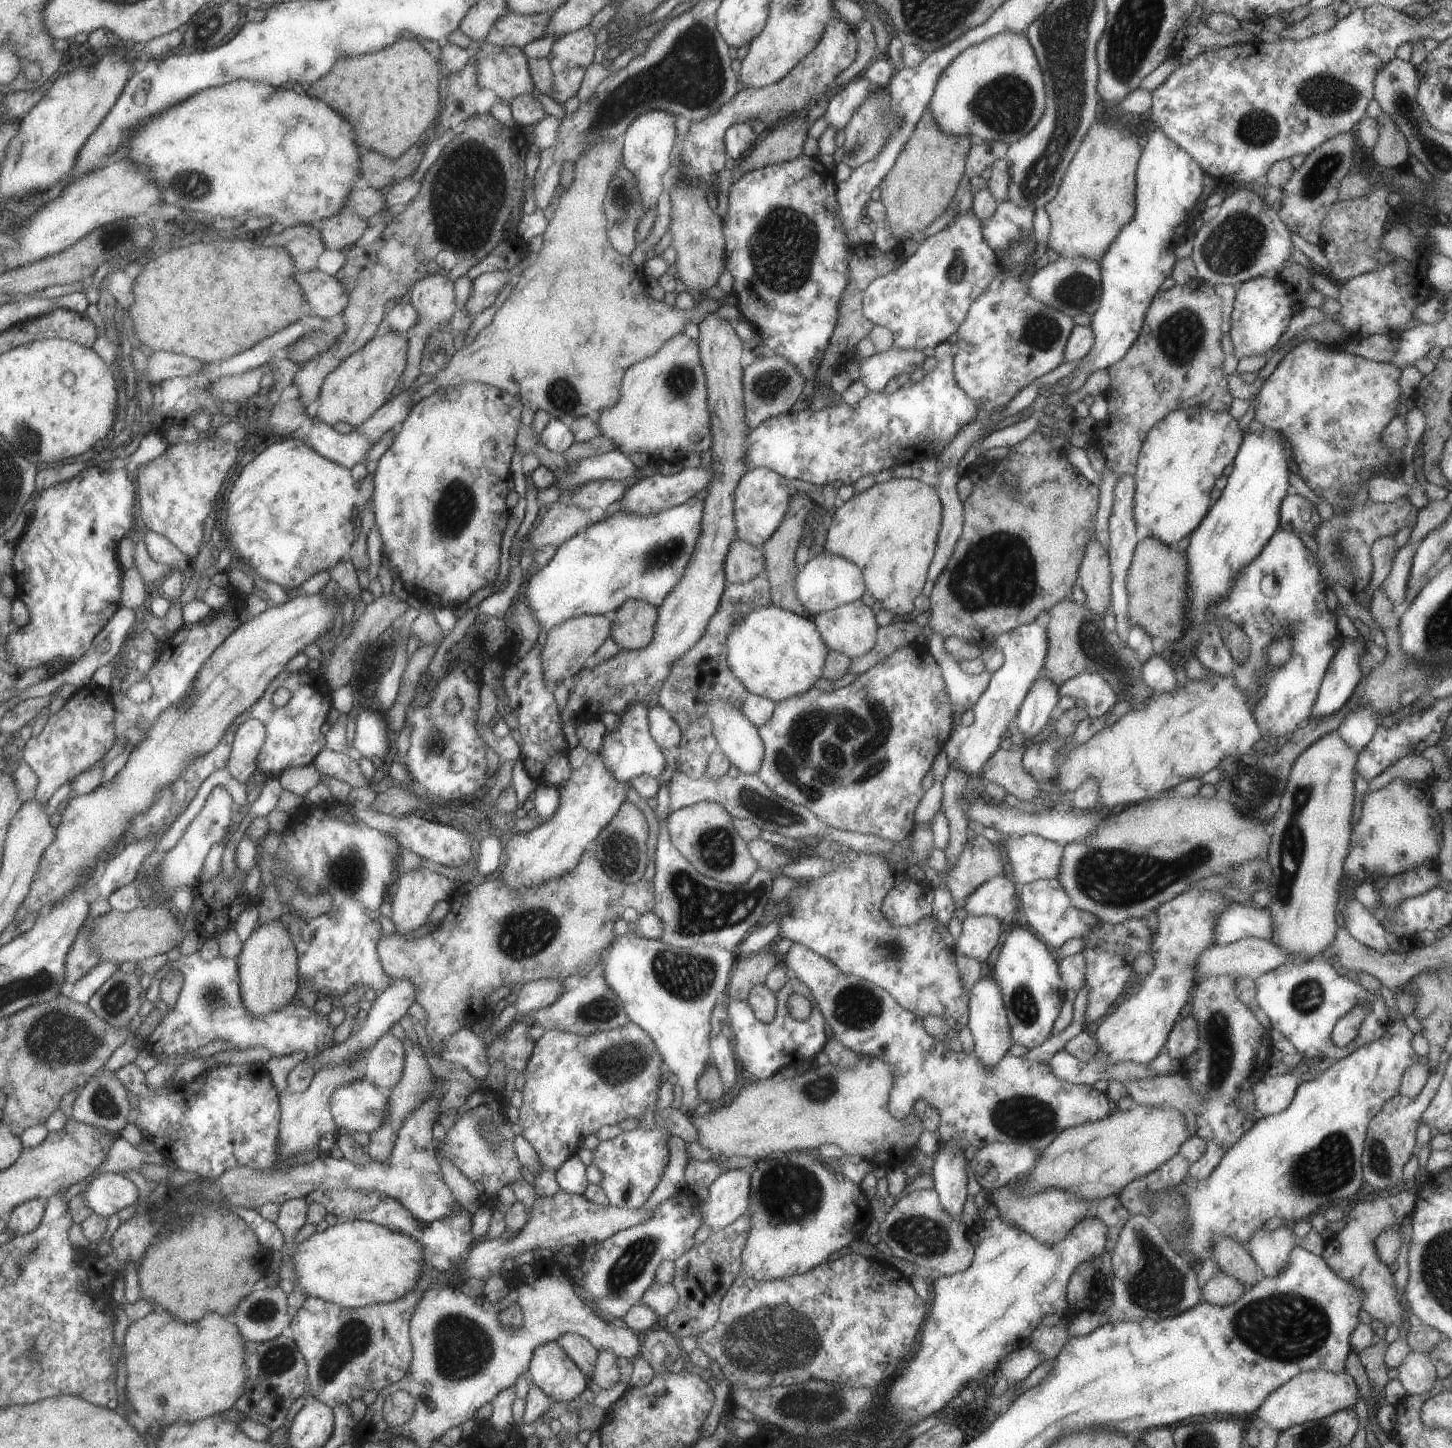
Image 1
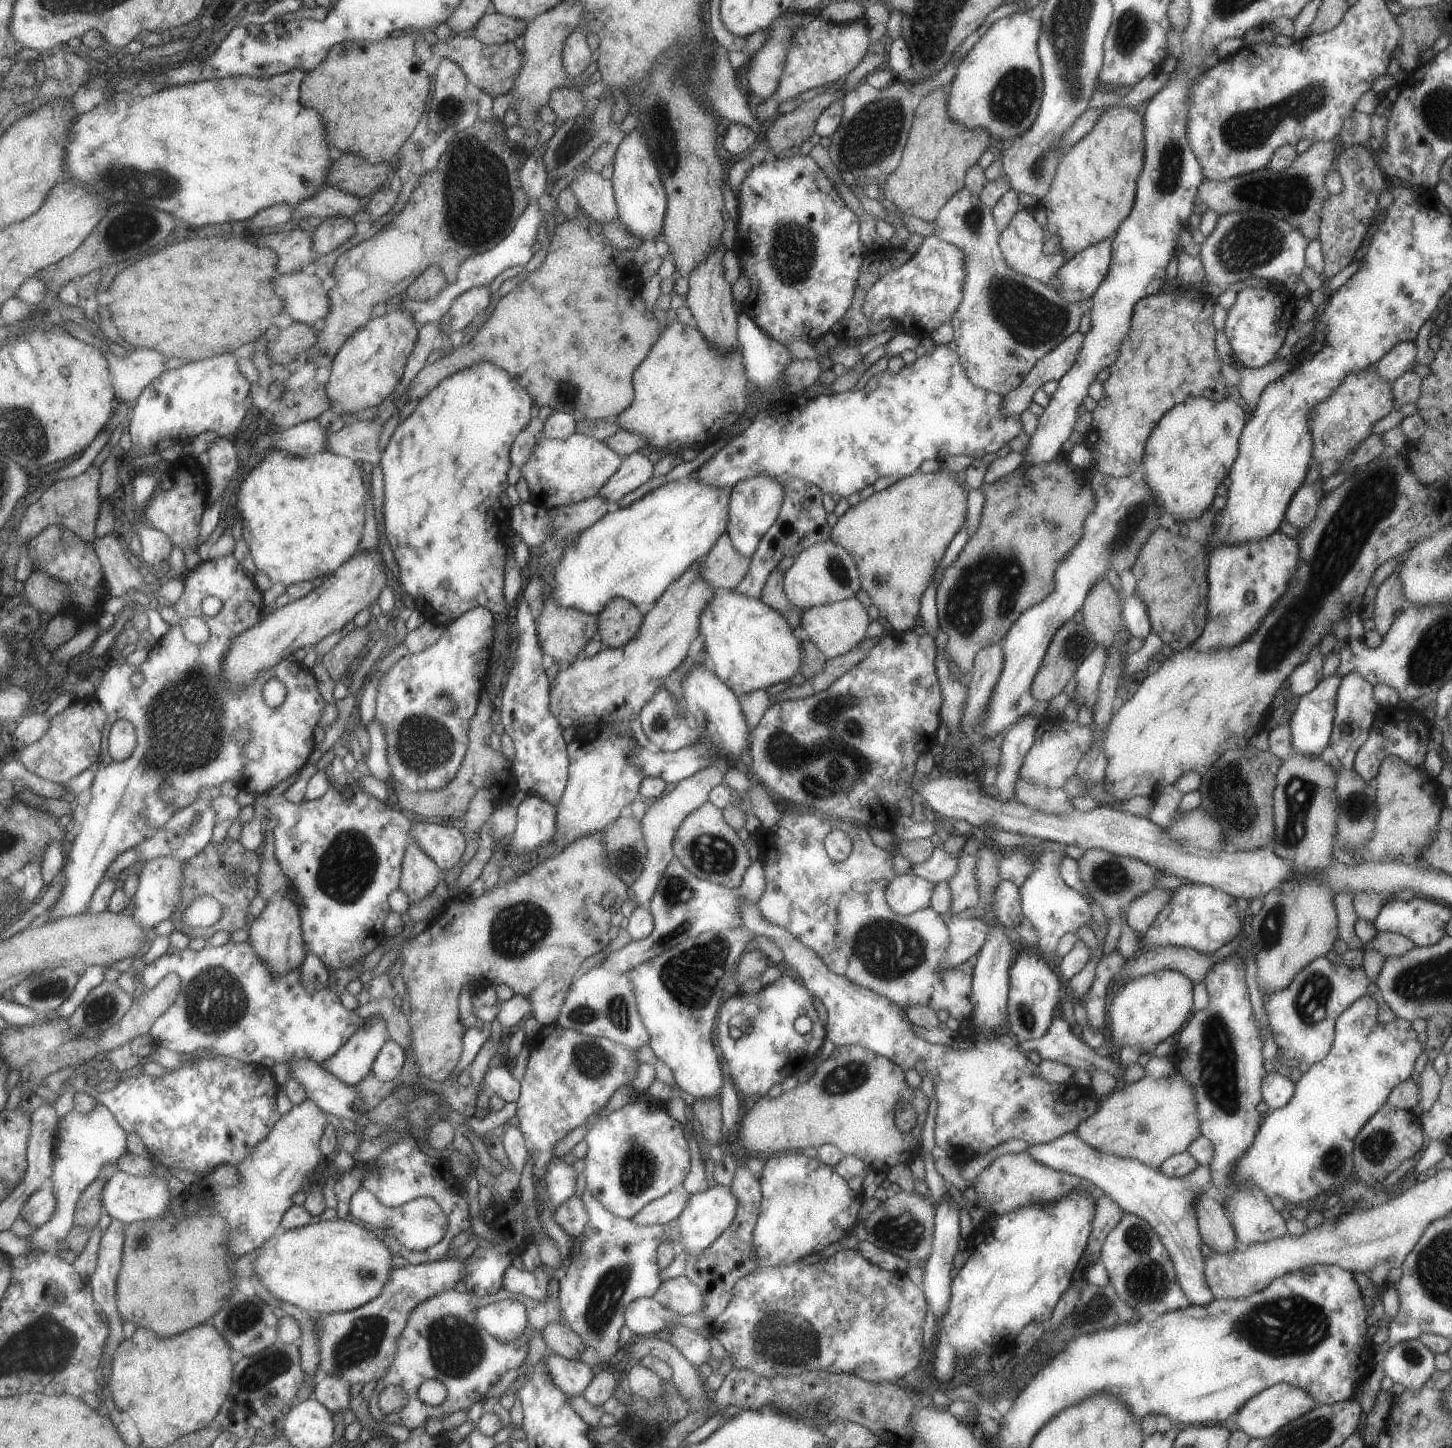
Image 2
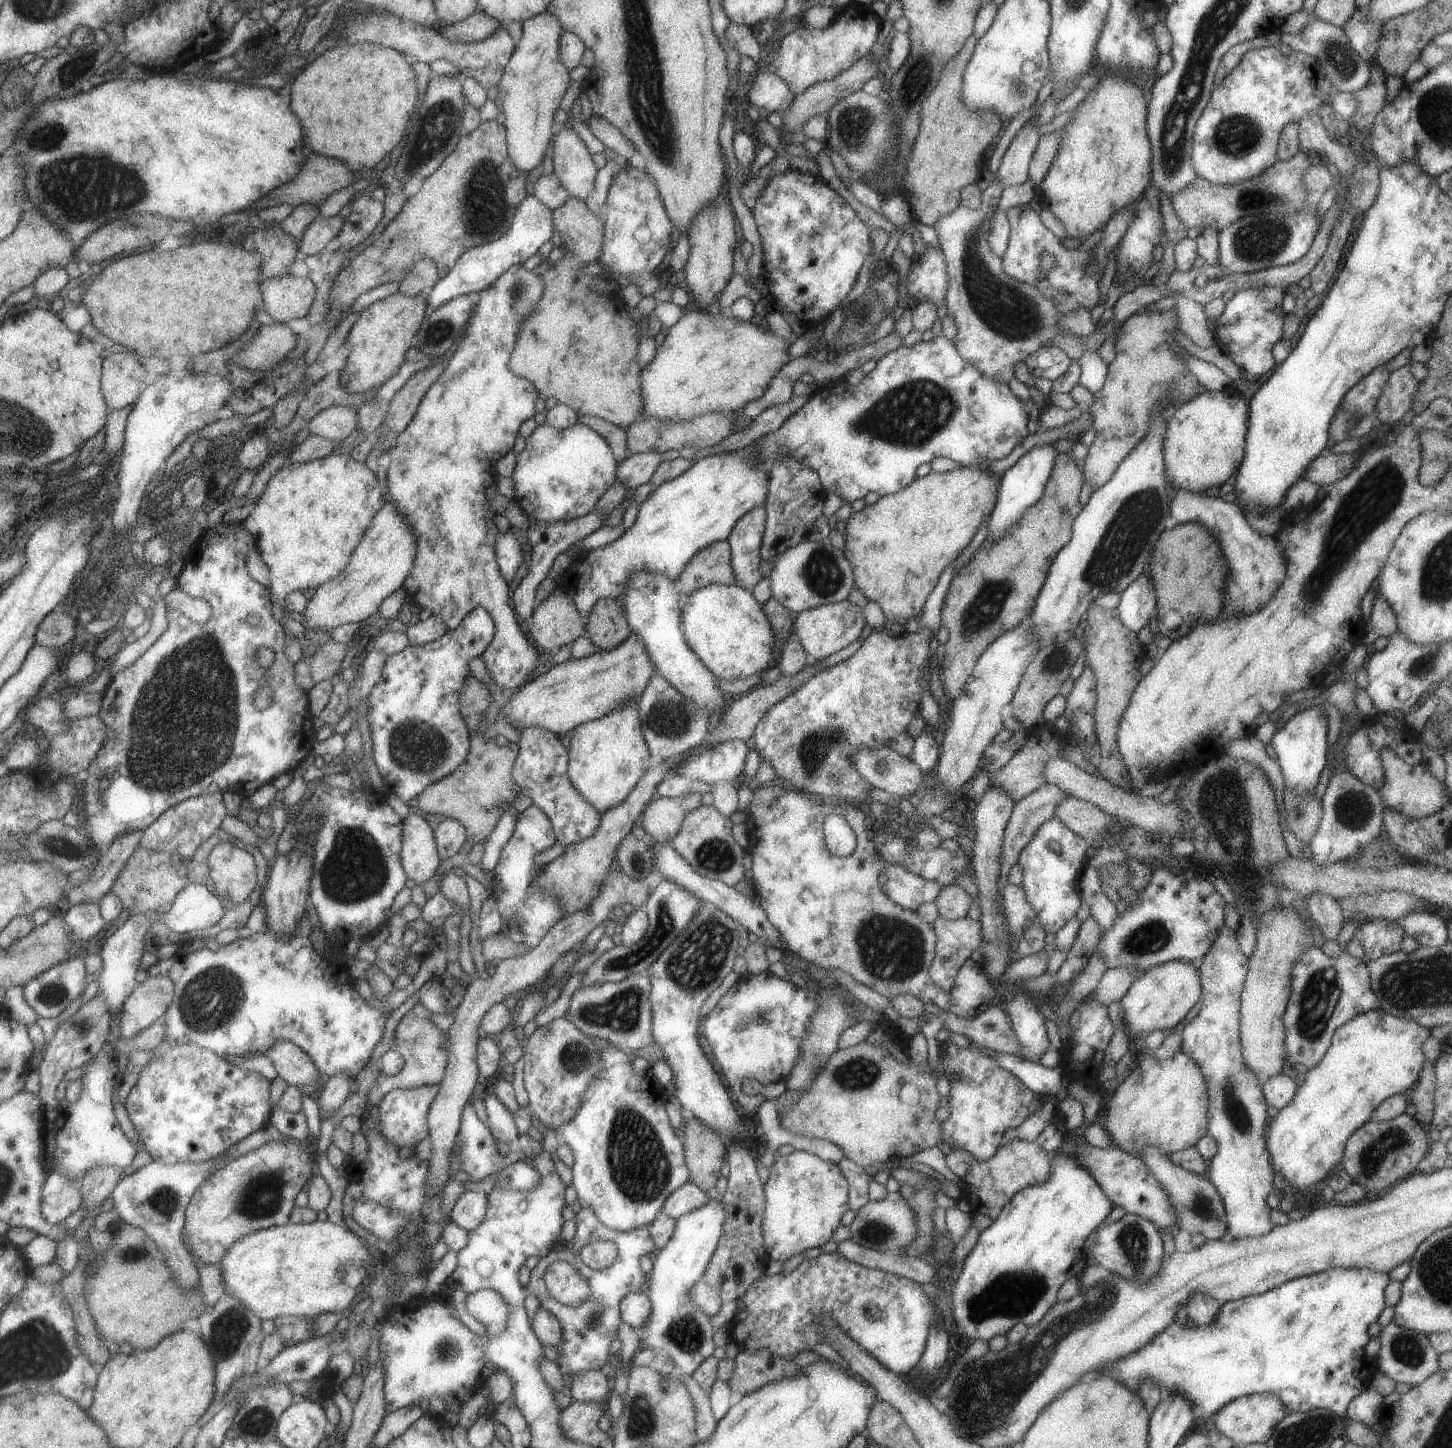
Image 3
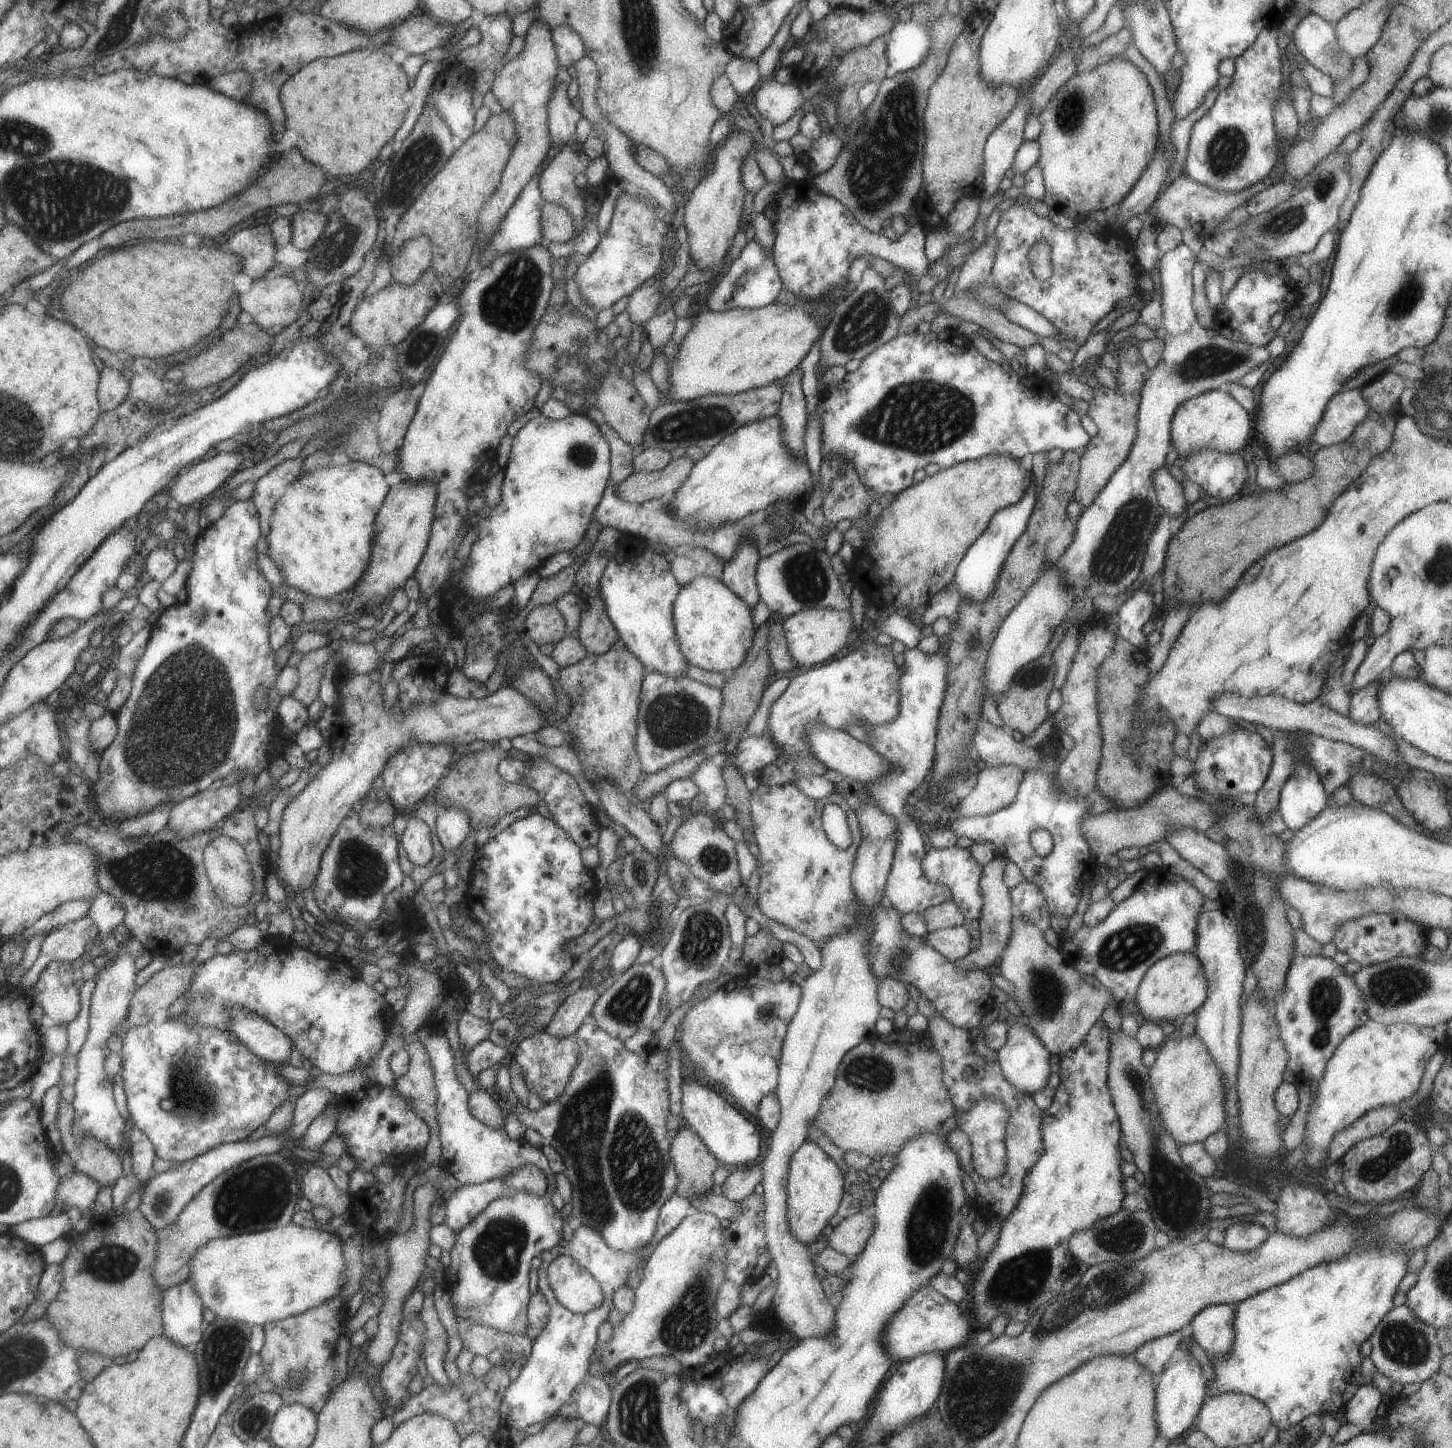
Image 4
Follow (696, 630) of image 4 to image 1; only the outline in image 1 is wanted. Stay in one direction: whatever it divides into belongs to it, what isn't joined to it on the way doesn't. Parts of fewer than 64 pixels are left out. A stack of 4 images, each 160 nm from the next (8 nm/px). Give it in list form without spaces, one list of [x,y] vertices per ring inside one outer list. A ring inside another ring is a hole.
[[[773,605],[753,608],[741,619],[735,619],[727,634],[725,664],[731,674],[745,686],[747,693],[758,695],[773,703],[789,696],[805,693],[821,678],[823,662],[830,650],[823,644],[811,618]]]

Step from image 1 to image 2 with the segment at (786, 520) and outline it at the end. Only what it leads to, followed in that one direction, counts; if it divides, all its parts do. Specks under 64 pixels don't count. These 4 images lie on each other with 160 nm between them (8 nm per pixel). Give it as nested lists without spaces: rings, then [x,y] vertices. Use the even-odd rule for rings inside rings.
[[[774,569],[761,590],[761,600],[785,618],[793,630],[799,629],[802,611],[789,603],[783,592],[783,572]]]

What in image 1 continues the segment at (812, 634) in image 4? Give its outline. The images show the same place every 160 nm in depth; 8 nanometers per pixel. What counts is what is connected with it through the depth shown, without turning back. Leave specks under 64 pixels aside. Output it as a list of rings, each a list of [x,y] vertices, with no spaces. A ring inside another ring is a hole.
[[[860,599],[853,600],[849,604],[837,606],[832,610],[825,610],[814,615],[813,624],[823,640],[823,644],[830,651],[835,651],[847,658],[856,658],[867,654],[873,644],[875,644],[877,624],[875,622],[875,614],[871,609],[867,608]]]

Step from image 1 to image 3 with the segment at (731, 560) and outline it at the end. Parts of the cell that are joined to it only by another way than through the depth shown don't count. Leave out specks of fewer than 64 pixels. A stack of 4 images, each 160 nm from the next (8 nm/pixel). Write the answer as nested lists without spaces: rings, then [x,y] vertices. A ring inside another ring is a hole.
[[[717,541],[697,551],[685,565],[677,581],[682,586],[681,594],[686,596],[713,583],[735,585],[728,542]]]

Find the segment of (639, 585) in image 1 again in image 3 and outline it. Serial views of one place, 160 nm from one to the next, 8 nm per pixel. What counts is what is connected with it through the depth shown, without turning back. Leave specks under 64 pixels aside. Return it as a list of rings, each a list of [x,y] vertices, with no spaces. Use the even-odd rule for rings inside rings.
[[[750,450],[723,455],[709,454],[696,460],[691,468],[671,480],[666,480],[649,493],[638,506],[633,524],[622,535],[604,546],[585,550],[578,558],[573,559],[562,578],[562,589],[570,594],[575,608],[585,620],[597,599],[622,597],[634,573],[659,573],[670,581],[677,581],[685,565],[697,551],[714,542],[726,540],[739,517],[751,508],[764,504],[767,484],[767,470],[756,462],[756,457]]]

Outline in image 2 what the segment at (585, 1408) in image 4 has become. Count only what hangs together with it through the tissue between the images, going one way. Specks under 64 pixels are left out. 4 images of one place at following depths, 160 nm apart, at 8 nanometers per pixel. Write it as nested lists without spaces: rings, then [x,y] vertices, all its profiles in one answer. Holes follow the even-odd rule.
[[[550,1352],[546,1353],[543,1362],[547,1364],[545,1368],[551,1384],[570,1396],[582,1396],[596,1371],[596,1368],[581,1361],[563,1358]]]

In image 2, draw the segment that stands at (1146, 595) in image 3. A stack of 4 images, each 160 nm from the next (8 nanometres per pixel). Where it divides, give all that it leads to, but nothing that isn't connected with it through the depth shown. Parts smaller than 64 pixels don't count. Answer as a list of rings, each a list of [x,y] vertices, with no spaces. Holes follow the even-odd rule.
[[[1135,592],[1127,597],[1120,598],[1120,614],[1130,637],[1144,640],[1147,636],[1153,634],[1145,604],[1139,600],[1139,596]]]

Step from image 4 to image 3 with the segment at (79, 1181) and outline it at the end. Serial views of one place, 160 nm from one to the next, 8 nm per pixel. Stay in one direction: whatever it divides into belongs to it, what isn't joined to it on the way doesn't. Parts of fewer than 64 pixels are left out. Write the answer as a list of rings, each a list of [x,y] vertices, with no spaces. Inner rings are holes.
[[[52,1169],[42,1192],[43,1216],[53,1225],[63,1223],[69,1214],[82,1208],[81,1182],[73,1181]]]

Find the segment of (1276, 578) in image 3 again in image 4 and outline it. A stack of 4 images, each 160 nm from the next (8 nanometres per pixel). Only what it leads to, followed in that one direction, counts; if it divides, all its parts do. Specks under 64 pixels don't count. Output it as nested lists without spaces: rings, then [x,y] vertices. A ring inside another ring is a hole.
[[[1161,467],[1154,472],[1153,488],[1156,492],[1157,502],[1161,505],[1163,512],[1170,517],[1181,516],[1187,510],[1187,500],[1183,496],[1183,489],[1179,481]]]

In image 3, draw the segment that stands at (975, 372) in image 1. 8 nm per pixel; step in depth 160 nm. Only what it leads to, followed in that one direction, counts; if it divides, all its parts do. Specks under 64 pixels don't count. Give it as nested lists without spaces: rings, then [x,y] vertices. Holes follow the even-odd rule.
[[[994,176],[993,182],[982,191],[982,199],[976,209],[958,204],[951,212],[936,220],[933,228],[937,235],[938,246],[944,254],[948,274],[948,291],[944,300],[946,314],[951,316],[957,327],[952,343],[959,356],[967,364],[974,366],[983,376],[1007,385],[1014,377],[1015,365],[1024,362],[1032,352],[1047,345],[1057,335],[1061,335],[1061,330],[1072,335],[1087,336],[1096,327],[1094,324],[1096,312],[1077,308],[1077,310],[1062,313],[1056,304],[1037,287],[1019,282],[1005,274],[1002,257],[997,256],[988,245],[990,218],[997,210],[1002,189],[1001,183]]]

